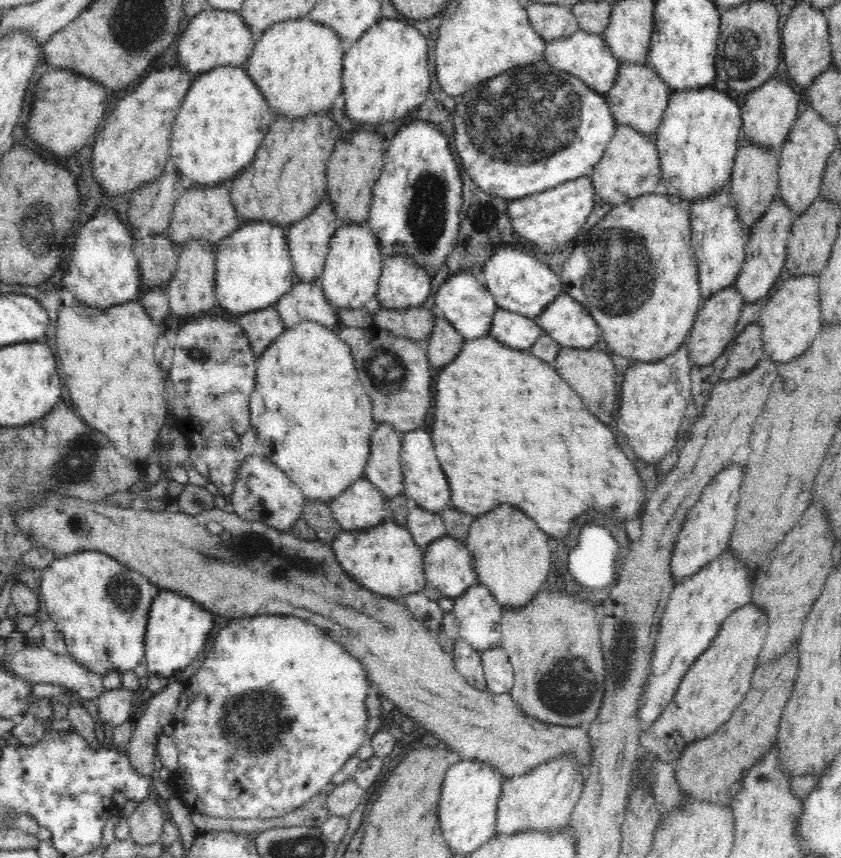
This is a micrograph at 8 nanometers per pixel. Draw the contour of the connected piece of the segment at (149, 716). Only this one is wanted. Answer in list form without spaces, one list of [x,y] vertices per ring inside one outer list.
[[[170,678],[168,686],[165,686],[160,692],[150,694],[147,702],[147,708],[138,713],[133,727],[133,736],[130,742],[123,748],[123,751],[129,757],[132,767],[137,771],[137,774],[145,778],[153,778],[156,764],[156,746],[159,738],[163,735],[162,727],[166,724],[171,724],[174,718],[174,712],[178,708],[178,698],[184,692],[185,684],[181,680]]]

